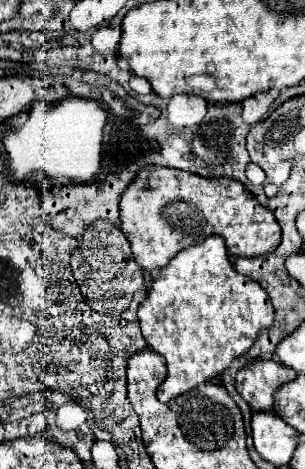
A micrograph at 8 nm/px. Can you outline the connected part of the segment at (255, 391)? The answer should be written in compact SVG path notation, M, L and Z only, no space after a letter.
M250 360L236 376L236 390L238 394L250 404L250 408L254 412L264 412L264 410L272 410L272 394L276 388L282 386L282 382L288 382L284 378L284 372L288 368L276 360Z

